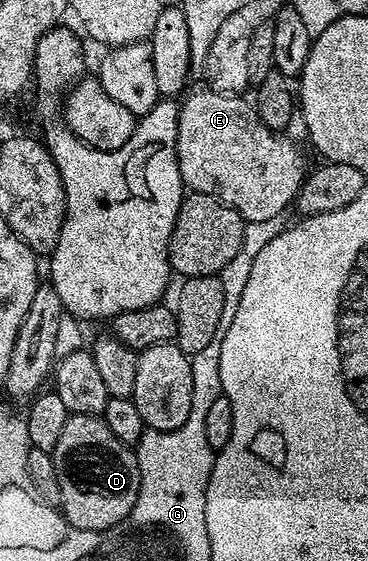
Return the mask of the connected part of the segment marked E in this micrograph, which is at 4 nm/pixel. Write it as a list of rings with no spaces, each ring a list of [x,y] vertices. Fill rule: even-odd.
[[[202,89],[197,91],[190,97],[186,103],[180,104],[181,112],[179,113],[179,129],[177,130],[177,164],[179,165],[179,173],[181,174],[182,184],[190,192],[210,195],[211,198],[218,199],[219,202],[225,203],[229,207],[235,208],[242,216],[246,223],[270,220],[276,214],[283,214],[290,210],[291,204],[296,200],[297,194],[301,191],[301,182],[305,180],[307,174],[307,166],[301,160],[301,155],[297,152],[297,147],[288,139],[288,134],[273,131],[267,125],[263,125],[263,121],[259,117],[256,107],[248,98],[242,97],[240,94],[224,95],[221,91],[211,91]]]

